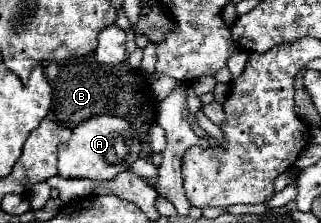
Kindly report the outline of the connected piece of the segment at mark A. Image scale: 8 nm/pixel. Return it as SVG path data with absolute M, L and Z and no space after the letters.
M95 116L73 128L73 136L59 146L59 176L111 180L139 158L141 142L127 120L117 116Z

